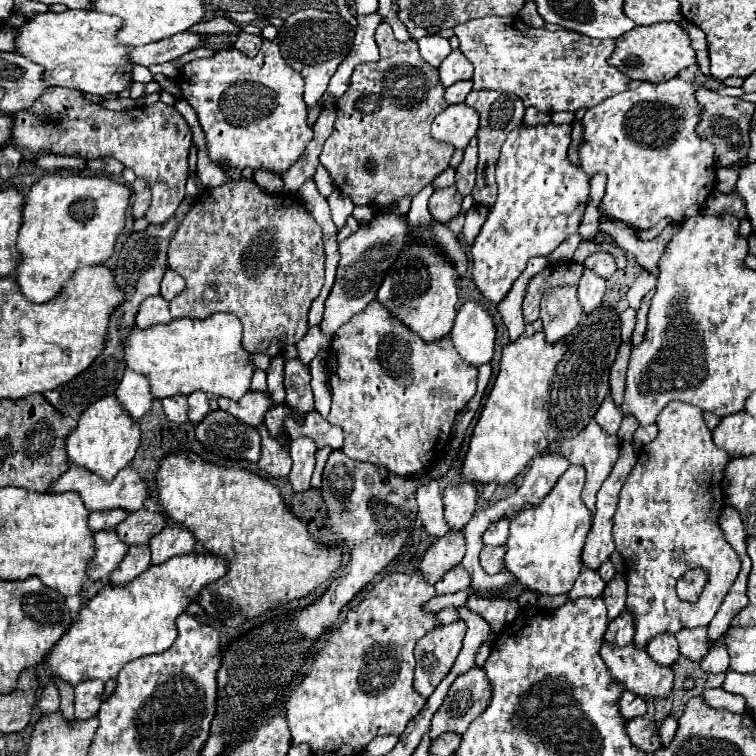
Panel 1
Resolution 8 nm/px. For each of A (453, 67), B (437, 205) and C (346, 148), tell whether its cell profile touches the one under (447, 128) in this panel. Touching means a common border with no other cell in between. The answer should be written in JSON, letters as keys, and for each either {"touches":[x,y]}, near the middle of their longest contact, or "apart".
{"A":"apart","B":"apart","C":{"touches":[434,137]}}

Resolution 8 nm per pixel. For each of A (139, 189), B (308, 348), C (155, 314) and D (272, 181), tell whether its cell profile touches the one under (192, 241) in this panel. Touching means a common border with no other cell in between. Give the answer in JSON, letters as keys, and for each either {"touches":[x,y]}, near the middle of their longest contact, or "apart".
{"A":"apart","B":{"touches":[303,336]},"C":{"touches":[169,311]},"D":{"touches":[263,190]}}

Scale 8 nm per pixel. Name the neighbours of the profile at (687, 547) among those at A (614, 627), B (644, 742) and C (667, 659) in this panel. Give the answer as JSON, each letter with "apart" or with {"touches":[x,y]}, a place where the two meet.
{"A":{"touches":[633,623]},"B":"apart","C":{"touches":[656,635]}}

